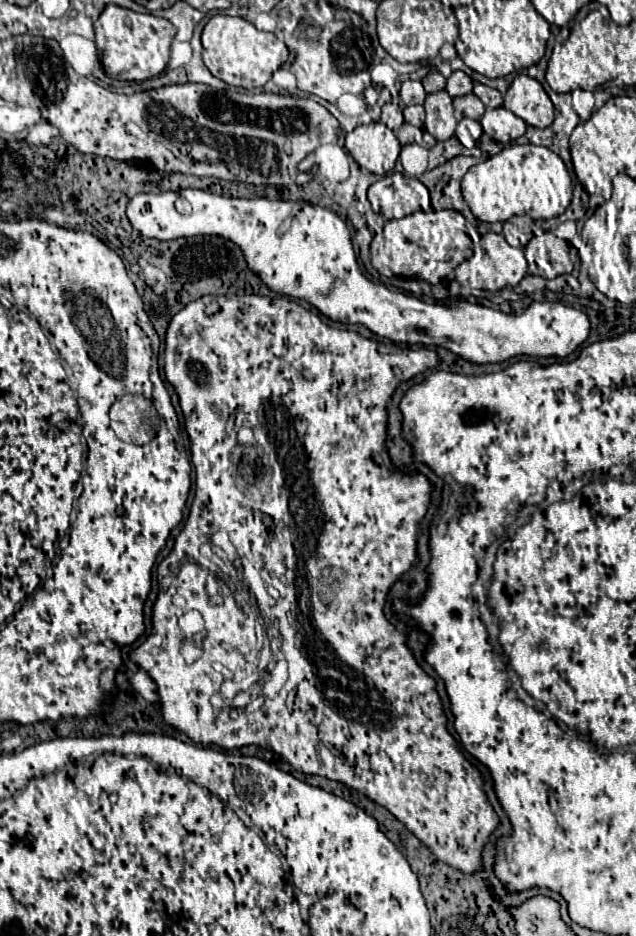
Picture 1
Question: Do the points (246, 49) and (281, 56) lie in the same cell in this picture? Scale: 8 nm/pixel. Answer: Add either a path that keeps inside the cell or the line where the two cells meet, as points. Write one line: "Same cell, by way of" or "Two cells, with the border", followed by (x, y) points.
Same cell, by way of (251, 57)

